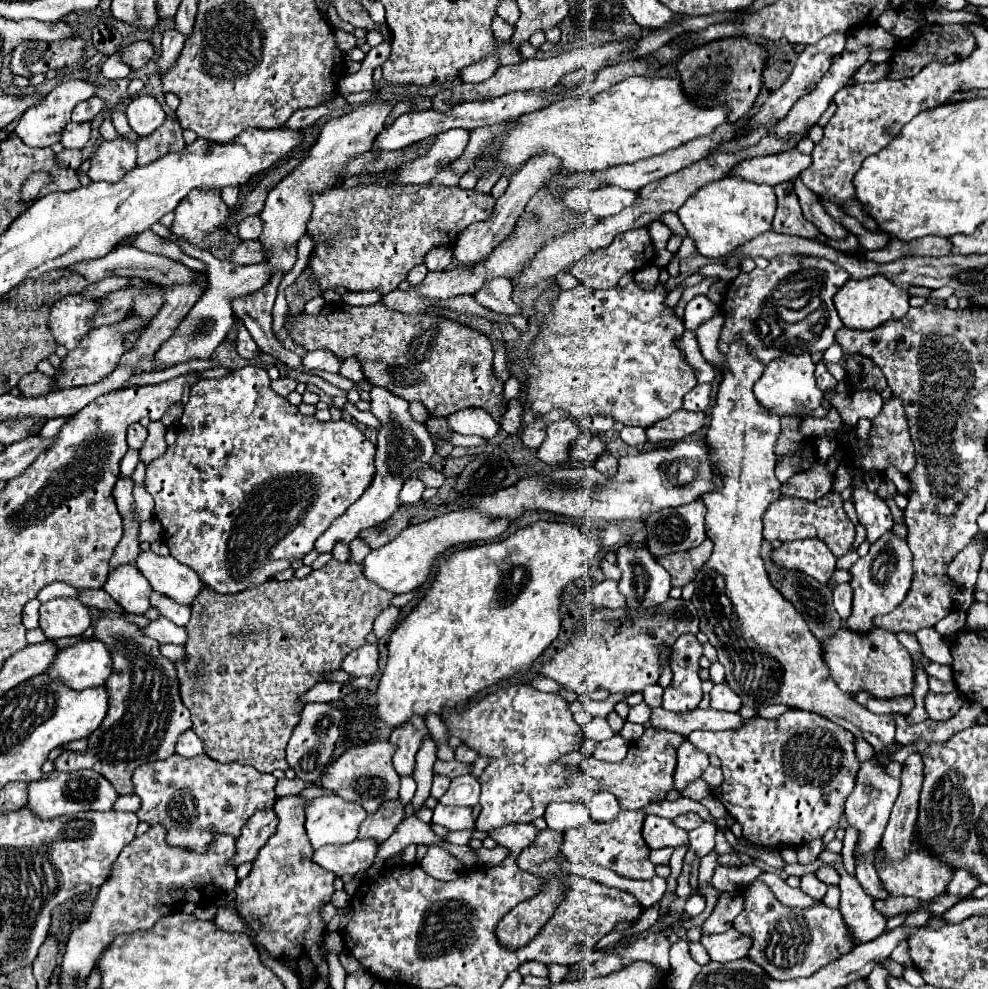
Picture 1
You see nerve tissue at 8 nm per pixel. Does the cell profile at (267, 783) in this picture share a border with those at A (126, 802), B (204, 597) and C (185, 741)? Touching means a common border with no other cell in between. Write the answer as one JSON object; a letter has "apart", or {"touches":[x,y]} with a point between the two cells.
{"A":{"touches":[139,801]},"B":{"touches":[236,761]},"C":{"touches":[188,757]}}

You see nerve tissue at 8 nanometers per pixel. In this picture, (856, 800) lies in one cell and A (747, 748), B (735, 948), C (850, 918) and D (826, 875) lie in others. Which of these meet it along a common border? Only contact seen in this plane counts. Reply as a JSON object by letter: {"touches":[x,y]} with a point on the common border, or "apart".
{"A":{"touches":[851,788]},"B":"apart","C":{"touches":[862,889]},"D":"apart"}

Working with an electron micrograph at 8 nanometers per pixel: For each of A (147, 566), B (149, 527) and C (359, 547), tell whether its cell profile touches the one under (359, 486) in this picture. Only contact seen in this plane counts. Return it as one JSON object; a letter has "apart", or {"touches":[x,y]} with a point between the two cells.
{"A":{"touches":[189,567]},"B":{"touches":[160,524]},"C":"apart"}

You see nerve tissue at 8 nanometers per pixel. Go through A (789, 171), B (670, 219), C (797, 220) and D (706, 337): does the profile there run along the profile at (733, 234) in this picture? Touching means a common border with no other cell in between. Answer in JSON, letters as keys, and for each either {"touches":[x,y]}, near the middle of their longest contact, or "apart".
{"A":{"touches":[751,181]},"B":{"touches":[681,224]},"C":{"touches":[775,208]},"D":"apart"}

